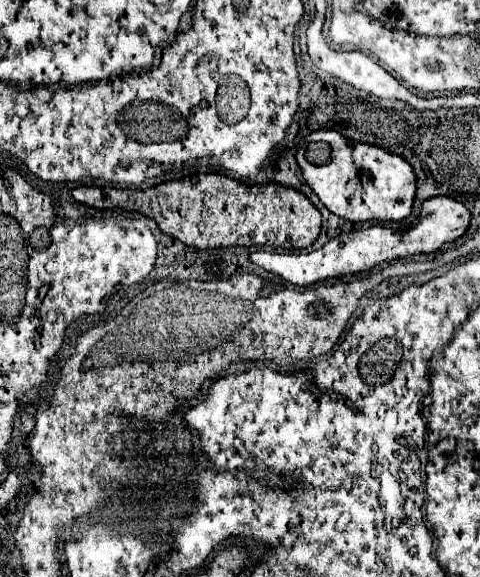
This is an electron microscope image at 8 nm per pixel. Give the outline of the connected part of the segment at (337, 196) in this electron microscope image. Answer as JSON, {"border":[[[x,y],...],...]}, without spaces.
{"border":[[[335,129],[313,131],[305,139],[307,141],[299,147],[295,159],[307,185],[331,213],[351,223],[401,221],[411,213],[417,181],[413,167],[405,159],[391,155],[381,147],[345,139]]]}

